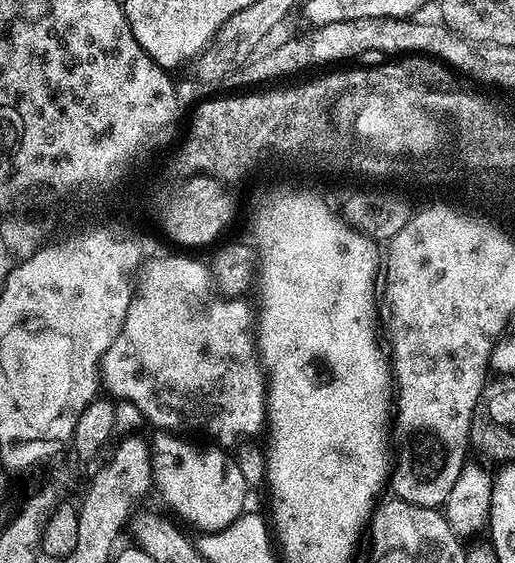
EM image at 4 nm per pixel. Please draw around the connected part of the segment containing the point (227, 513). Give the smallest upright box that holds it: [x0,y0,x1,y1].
[149,430,249,533]

